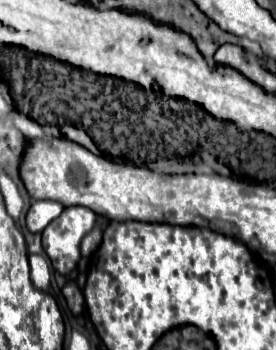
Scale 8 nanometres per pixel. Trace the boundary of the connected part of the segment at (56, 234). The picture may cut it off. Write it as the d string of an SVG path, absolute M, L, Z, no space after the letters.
M68 206L42 230L42 248L52 268L70 274L80 260L80 240L94 228L96 214L84 206Z

